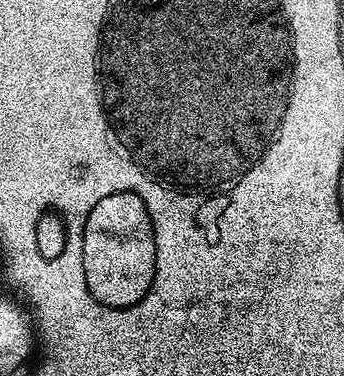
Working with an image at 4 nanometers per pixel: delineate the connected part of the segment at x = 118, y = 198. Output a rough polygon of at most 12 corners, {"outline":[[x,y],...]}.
{"outline":[[139,194],[96,198],[82,272],[95,303],[132,307],[156,269]]}

